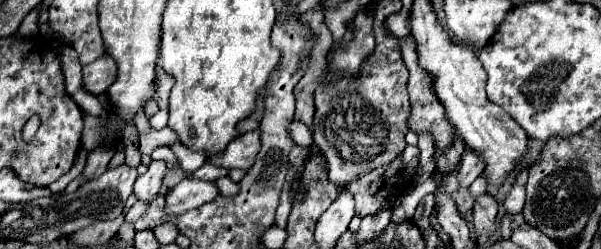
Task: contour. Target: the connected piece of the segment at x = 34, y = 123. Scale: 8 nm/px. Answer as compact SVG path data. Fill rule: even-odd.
M33 115L30 118L30 120L26 122L24 130L22 130L22 138L24 138L24 142L30 142L30 140L32 140L32 136L36 134L39 126L40 126L40 117L38 115Z

